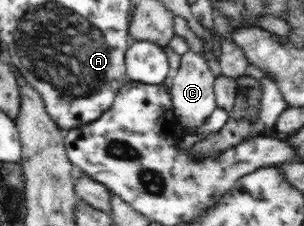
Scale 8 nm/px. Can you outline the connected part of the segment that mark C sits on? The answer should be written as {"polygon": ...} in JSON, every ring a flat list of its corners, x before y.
{"polygon":[[191,52,182,55,178,73,173,78,171,101,176,118,185,131,200,130,214,109,218,107,213,89,214,80,215,76,210,71,208,63,200,58,200,55]]}

